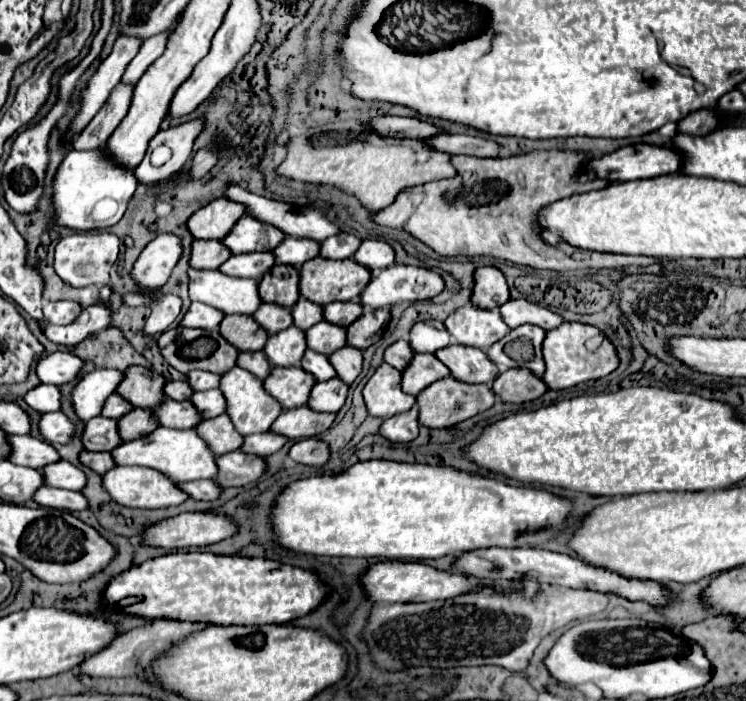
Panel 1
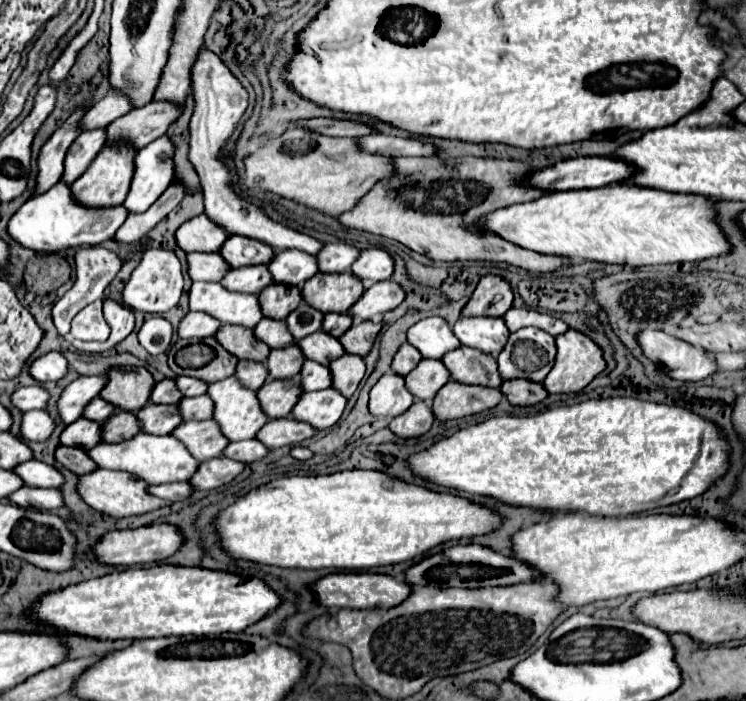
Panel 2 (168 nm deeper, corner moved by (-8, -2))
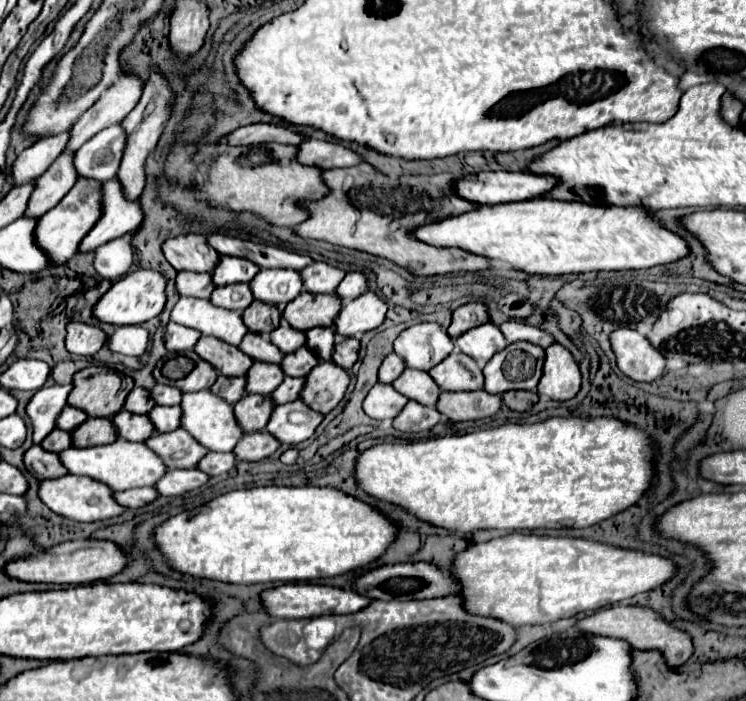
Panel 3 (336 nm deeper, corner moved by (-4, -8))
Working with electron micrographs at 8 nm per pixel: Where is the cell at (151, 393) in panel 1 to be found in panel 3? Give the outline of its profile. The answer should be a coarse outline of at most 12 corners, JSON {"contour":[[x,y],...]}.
{"contour":[[89,366],[75,374],[71,406],[113,418],[135,388],[131,376]]}

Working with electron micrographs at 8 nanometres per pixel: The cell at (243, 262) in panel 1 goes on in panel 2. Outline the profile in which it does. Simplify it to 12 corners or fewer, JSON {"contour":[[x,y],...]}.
{"contour":[[267,266],[229,270],[227,290],[259,294],[271,284]]}

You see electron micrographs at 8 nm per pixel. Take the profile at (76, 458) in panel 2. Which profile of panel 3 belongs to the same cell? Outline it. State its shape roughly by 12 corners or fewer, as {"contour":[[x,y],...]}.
{"contour":[[33,444],[25,452],[31,474],[59,478],[67,468],[59,454]]}

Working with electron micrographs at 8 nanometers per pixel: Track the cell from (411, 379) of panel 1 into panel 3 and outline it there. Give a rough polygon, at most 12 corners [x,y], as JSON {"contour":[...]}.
{"contour":[[407,368],[393,388],[423,406],[435,406],[441,388],[429,372]]}

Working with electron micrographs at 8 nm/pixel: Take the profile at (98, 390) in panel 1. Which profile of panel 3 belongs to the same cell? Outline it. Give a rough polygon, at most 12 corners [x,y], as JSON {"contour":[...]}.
{"contour":[[49,386],[27,404],[33,442],[55,430],[57,418],[73,390]]}

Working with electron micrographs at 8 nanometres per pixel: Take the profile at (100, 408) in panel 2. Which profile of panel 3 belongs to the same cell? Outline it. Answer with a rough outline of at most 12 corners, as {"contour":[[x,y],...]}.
{"contour":[[65,406],[57,428],[75,430],[89,416],[75,406]]}

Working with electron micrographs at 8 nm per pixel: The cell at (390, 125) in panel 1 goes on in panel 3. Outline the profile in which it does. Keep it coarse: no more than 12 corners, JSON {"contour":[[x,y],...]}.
{"contour":[[251,124],[221,140],[229,146],[257,142],[303,144],[307,138],[279,124]]}

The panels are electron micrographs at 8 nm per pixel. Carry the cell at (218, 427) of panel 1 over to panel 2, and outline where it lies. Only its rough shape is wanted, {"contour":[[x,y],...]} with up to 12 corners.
{"contour":[[215,420],[181,422],[173,436],[199,462],[221,456]]}

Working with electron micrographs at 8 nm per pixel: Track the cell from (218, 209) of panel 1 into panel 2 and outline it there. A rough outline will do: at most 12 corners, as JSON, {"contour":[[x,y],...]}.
{"contour":[[205,214],[177,234],[183,252],[219,252],[225,230]]}

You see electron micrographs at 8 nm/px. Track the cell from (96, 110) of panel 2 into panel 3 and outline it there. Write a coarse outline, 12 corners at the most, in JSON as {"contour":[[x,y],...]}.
{"contour":[[71,130],[45,136],[11,168],[13,186],[39,178],[65,150]]}

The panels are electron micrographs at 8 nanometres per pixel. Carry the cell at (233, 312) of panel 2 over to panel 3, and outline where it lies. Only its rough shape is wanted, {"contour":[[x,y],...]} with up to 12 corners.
{"contour":[[183,296],[171,320],[239,346],[243,312]]}

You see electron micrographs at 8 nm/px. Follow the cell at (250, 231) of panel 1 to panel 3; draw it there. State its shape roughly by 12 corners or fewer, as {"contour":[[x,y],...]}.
{"contour":[[221,256],[213,284],[251,282],[261,268],[241,256]]}

